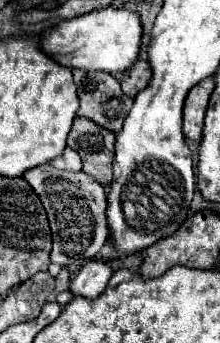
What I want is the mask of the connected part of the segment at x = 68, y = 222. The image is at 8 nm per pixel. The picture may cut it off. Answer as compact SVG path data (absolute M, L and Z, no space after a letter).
M49 163L25 171L23 179L37 191L47 211L47 219L53 235L51 261L65 267L95 257L109 237L109 227L105 221L105 211L107 211L105 189L83 171L77 173L61 171Z

